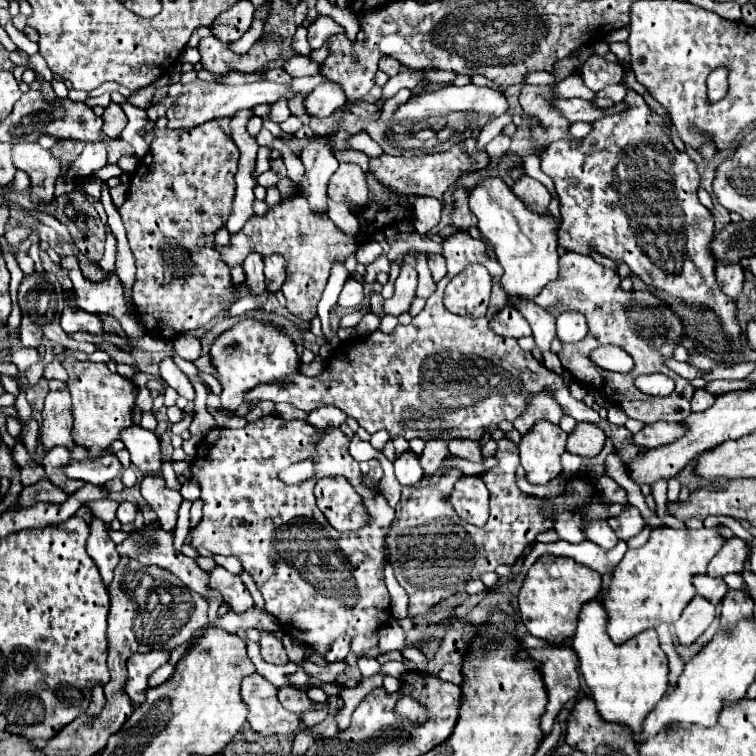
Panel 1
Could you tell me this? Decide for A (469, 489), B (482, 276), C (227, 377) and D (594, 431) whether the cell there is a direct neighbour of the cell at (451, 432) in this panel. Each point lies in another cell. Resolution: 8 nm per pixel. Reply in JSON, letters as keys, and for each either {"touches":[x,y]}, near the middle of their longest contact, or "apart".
{"A":"apart","B":{"touches":[458,314]},"C":{"touches":[268,382]},"D":{"touches":[588,422]}}

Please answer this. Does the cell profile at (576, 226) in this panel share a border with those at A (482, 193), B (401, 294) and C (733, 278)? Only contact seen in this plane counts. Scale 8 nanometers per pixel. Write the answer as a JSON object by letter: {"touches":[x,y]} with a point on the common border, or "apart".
{"A":{"touches":[557,239]},"B":"apart","C":{"touches":[720,286]}}

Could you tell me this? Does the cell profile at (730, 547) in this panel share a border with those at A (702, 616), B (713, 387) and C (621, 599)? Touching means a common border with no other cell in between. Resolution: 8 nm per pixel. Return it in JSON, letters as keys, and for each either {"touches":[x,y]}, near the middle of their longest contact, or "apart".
{"A":"apart","B":"apart","C":{"touches":[714,555]}}

